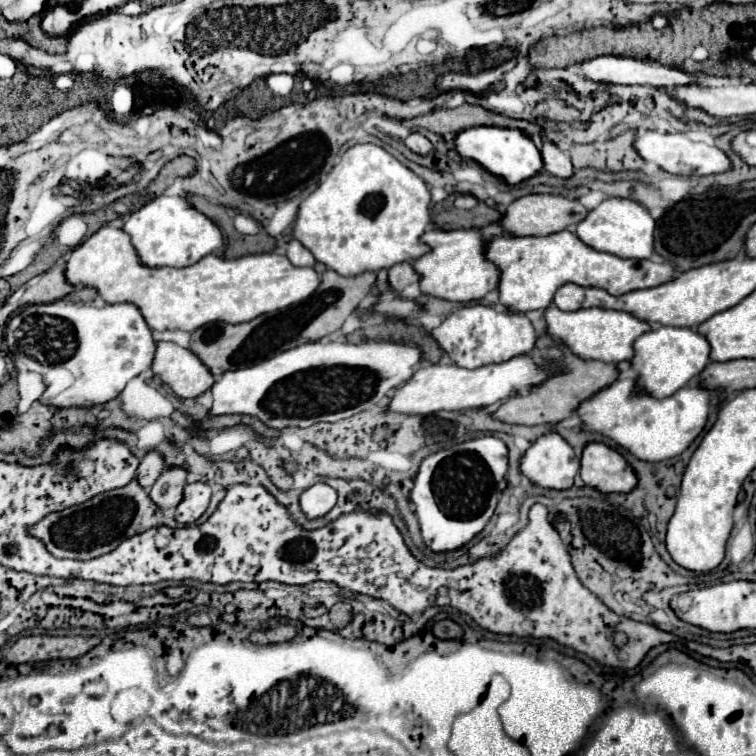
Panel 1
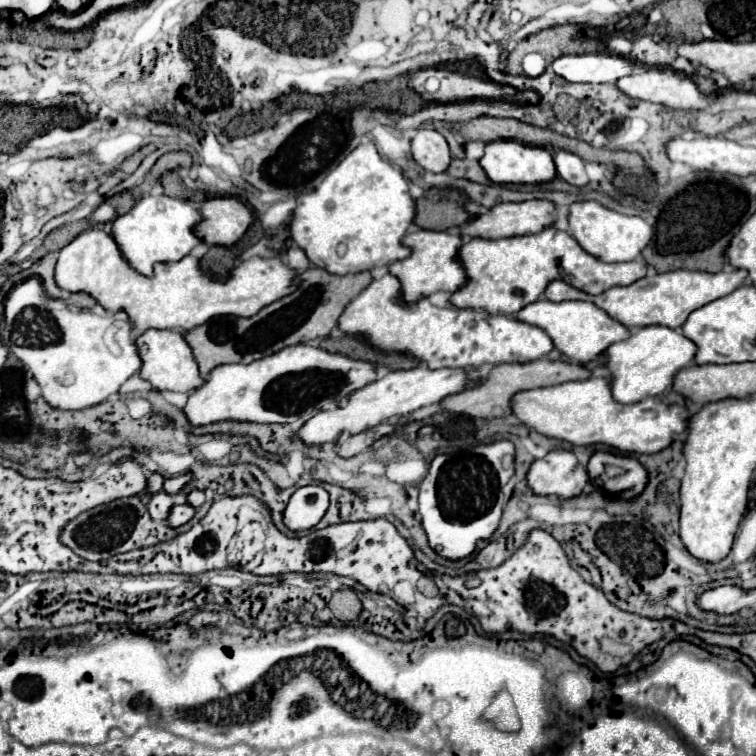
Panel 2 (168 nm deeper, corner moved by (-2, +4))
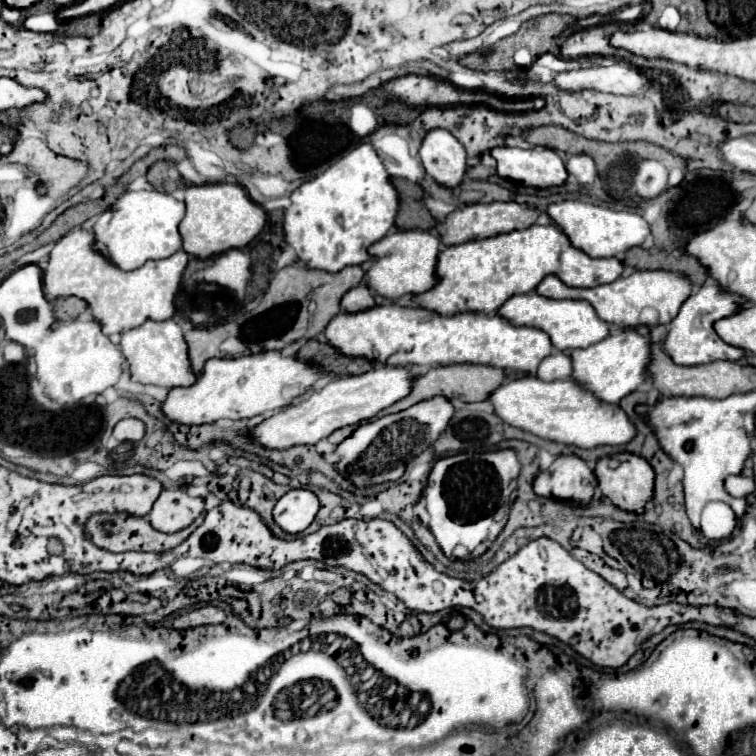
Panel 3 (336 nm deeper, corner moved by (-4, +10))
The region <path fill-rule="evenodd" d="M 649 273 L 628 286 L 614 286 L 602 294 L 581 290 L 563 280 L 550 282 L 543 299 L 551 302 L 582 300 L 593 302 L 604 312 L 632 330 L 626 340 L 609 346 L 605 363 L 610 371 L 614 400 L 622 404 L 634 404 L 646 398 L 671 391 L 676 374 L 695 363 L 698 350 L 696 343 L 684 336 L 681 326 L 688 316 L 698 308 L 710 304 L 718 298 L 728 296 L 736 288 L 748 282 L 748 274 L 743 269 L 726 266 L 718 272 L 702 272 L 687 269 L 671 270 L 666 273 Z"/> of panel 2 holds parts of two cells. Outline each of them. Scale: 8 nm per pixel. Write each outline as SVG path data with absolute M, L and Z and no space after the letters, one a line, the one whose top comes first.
M726 266L718 272L702 272L687 269L671 270L666 273L649 273L646 277L636 280L628 286L614 286L602 294L593 295L592 291L581 290L563 280L550 282L543 299L551 302L565 302L569 300L582 300L593 302L604 312L621 322L628 329L634 330L644 326L668 326L668 328L681 329L688 316L698 308L710 304L718 298L728 296L736 288L748 282L748 274L743 269Z
M659 325L634 328L629 338L609 346L604 360L611 373L614 400L634 404L671 391L676 374L695 363L697 350L696 343L684 336L681 329Z

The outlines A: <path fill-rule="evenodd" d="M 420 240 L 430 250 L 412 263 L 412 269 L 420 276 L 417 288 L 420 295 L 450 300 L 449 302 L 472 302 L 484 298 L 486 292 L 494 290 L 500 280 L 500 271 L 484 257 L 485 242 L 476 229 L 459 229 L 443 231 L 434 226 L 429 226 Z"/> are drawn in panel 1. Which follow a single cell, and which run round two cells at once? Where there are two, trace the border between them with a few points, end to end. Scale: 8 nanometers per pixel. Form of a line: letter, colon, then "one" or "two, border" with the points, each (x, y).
A: one

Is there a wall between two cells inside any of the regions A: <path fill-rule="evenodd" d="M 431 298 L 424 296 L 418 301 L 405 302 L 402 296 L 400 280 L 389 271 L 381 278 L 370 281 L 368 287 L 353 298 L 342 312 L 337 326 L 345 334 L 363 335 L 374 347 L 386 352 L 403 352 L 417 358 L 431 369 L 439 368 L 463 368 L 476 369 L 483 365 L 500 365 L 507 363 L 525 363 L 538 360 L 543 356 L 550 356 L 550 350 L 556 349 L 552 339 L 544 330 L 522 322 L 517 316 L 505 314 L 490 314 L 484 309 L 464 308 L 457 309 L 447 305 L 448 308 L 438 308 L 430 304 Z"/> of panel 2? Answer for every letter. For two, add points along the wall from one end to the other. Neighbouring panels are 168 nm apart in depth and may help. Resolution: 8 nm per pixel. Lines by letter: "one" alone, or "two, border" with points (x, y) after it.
A: one

